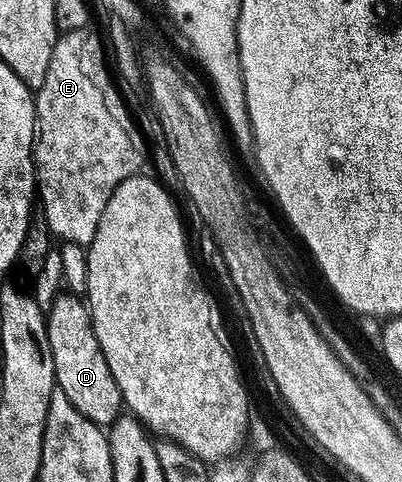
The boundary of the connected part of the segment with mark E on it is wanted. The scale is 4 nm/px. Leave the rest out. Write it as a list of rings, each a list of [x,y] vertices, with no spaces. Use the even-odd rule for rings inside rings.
[[[88,26],[65,32],[56,39],[45,82],[34,93],[37,139],[33,155],[37,196],[41,204],[43,200],[41,214],[47,219],[52,237],[84,246],[93,242],[97,222],[101,222],[101,214],[105,214],[105,202],[112,190],[125,178],[136,175],[143,164],[142,158],[135,156],[132,165],[107,168],[111,160],[115,164],[122,162],[127,132],[107,105],[106,92],[112,73],[108,57],[107,60],[103,57],[104,37],[99,37],[93,29]],[[74,144],[87,144],[83,148],[83,160],[95,168],[67,168],[67,148]]]

